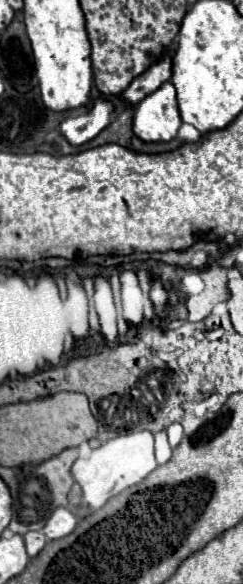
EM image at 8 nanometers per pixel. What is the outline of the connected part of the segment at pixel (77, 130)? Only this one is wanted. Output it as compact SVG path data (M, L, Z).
M97 99L87 115L67 117L65 121L61 121L59 131L71 145L75 145L75 147L83 145L83 143L91 141L93 137L97 137L109 125L111 111L113 111L113 105L109 101Z

